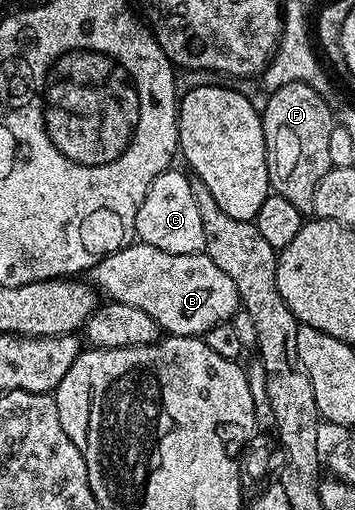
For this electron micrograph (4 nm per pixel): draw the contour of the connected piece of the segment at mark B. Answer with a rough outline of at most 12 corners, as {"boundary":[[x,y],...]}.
{"boundary":[[130,243],[92,270],[108,300],[201,337],[239,308],[205,252]]}

